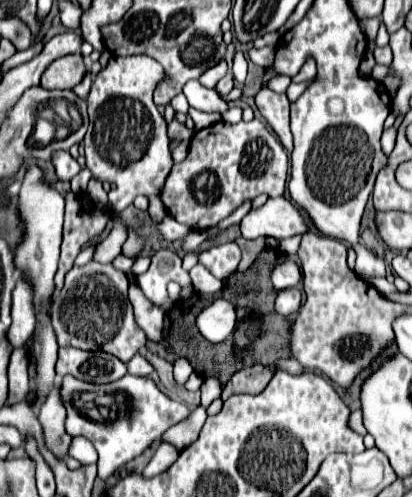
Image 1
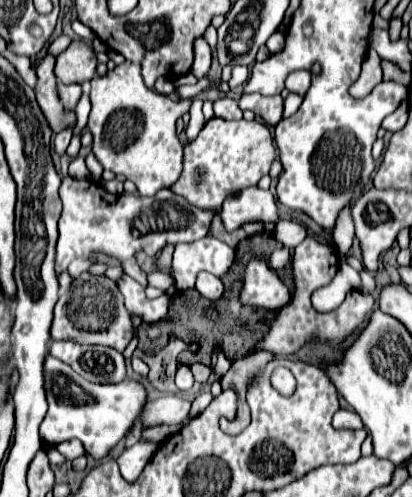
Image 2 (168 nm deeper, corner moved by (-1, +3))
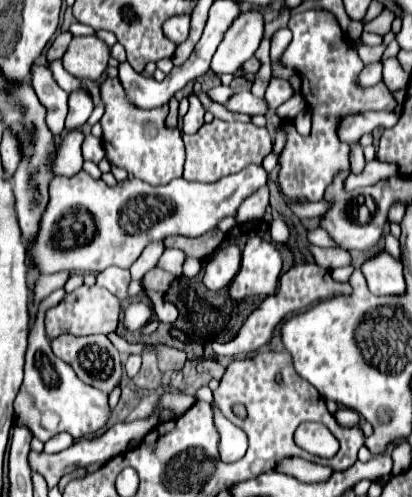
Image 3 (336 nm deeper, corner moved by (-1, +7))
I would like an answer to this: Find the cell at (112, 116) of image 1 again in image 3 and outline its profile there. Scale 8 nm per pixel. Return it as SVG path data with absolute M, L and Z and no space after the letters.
M107 78L101 84L101 98L107 108L101 118L103 146L107 152L107 160L111 164L125 168L135 178L149 182L153 186L161 186L183 176L185 146L181 140L181 130L169 128L165 124L169 112L167 104L145 112L141 112L141 108L133 108L133 104L125 100L125 94L121 92L121 84L117 78Z

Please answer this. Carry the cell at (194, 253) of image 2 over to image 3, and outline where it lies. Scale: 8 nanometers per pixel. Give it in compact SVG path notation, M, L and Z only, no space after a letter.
M167 248L165 254L161 256L161 260L157 262L157 266L171 272L173 276L183 276L183 260L185 260L185 254L181 250Z

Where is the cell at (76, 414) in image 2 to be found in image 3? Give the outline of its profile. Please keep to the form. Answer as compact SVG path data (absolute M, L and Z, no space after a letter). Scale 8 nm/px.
M55 290L51 296L47 296L35 312L33 328L29 332L29 348L25 358L25 378L19 388L19 394L15 398L15 414L13 414L13 426L25 426L31 430L33 436L37 436L41 442L47 442L59 432L69 432L75 440L97 432L105 426L109 418L109 406L107 406L107 394L97 392L97 388L89 388L85 382L77 378L77 374L59 360L49 344L49 338L45 334L43 318L45 312L55 306L63 298L63 290Z

